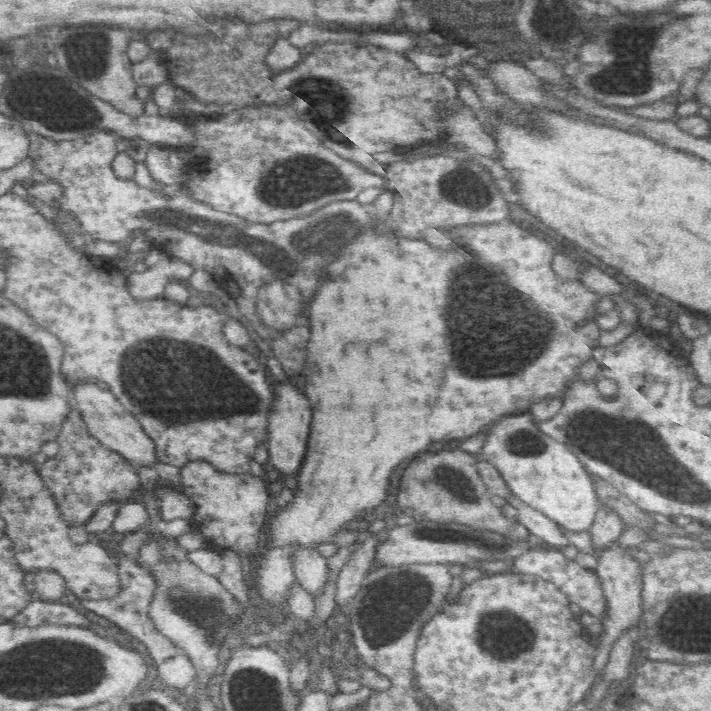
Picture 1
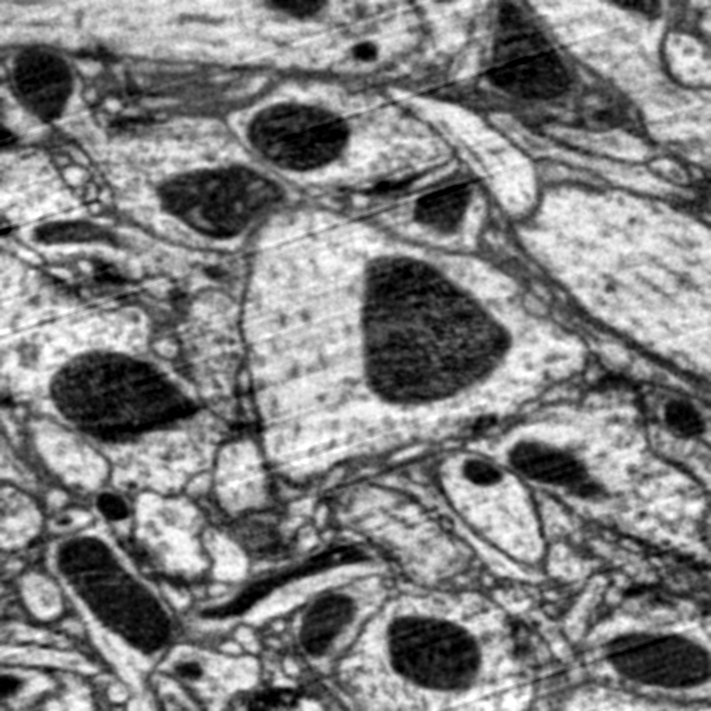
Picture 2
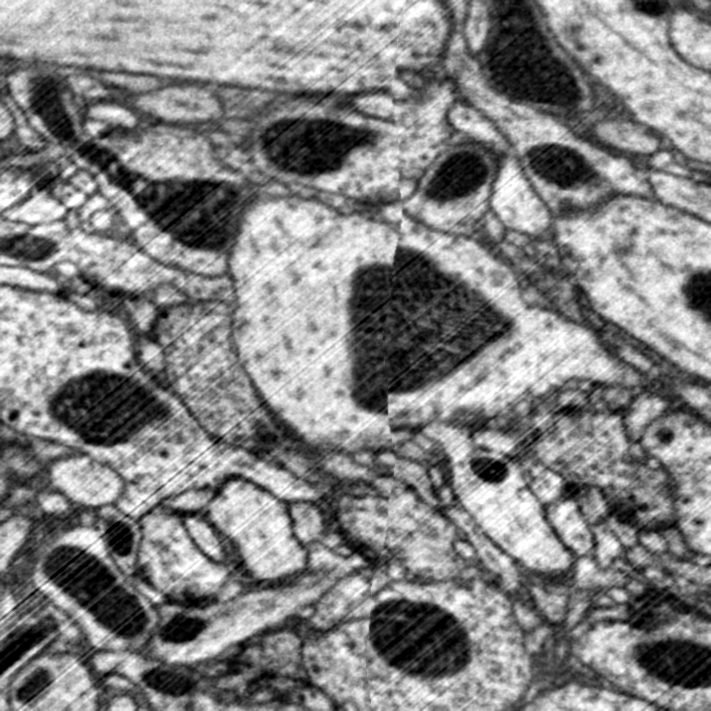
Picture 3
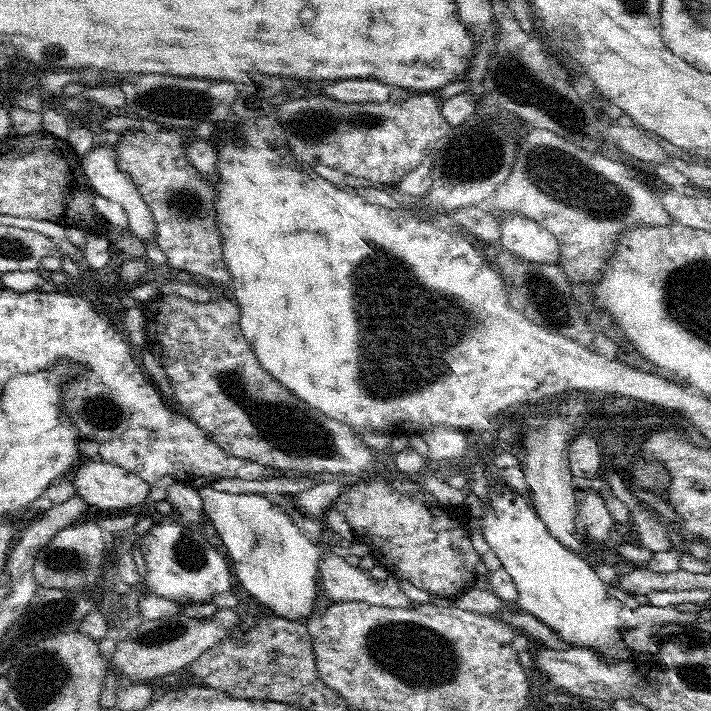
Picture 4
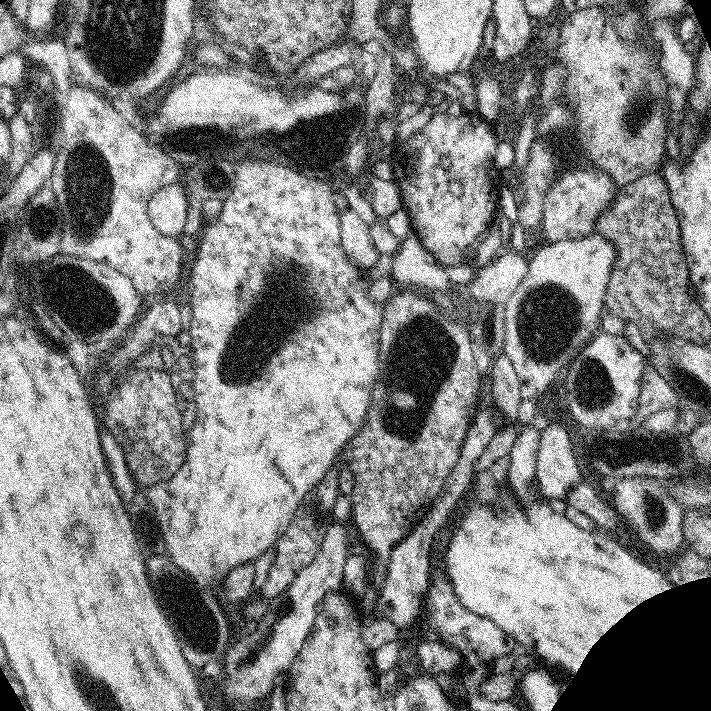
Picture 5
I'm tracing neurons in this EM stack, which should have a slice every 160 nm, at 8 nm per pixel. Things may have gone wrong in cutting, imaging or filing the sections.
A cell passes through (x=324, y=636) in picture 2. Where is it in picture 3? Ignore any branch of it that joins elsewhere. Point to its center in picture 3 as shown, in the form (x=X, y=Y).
(x=354, y=596)

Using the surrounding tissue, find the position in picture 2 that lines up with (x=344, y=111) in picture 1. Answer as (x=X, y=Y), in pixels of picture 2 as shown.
(x=313, y=146)

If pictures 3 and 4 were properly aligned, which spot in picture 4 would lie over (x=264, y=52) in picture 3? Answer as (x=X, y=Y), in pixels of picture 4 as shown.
(x=260, y=34)

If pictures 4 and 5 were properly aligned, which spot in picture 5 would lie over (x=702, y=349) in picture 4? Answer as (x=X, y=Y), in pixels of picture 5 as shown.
(x=163, y=14)

